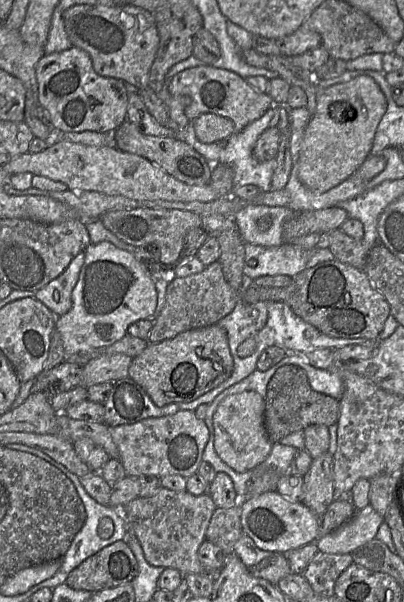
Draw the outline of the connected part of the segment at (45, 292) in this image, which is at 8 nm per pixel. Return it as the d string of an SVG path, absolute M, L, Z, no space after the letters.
M80 252L58 277L34 292L35 298L47 306L55 316L61 316L71 308L72 291L78 281L84 260L85 254Z

